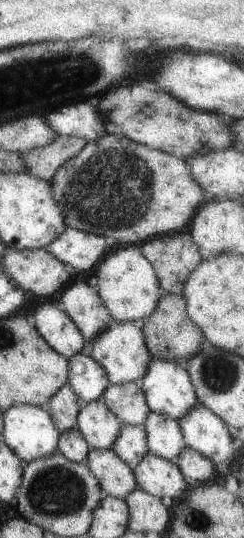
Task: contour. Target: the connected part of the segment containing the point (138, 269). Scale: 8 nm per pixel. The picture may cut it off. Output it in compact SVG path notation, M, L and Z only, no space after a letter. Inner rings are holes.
M124 246L108 253L95 267L98 276L96 291L104 301L110 315L118 322L138 321L144 322L150 317L165 291L160 287L156 270L150 261L141 252L139 246Z

